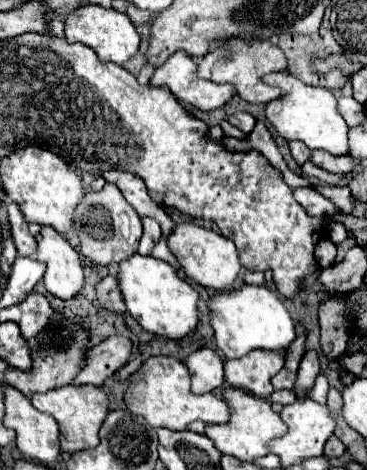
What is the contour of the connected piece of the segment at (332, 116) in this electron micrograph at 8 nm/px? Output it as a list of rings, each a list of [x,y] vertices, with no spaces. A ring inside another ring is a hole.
[[[286,71],[266,75],[264,81],[268,85],[276,85],[282,89],[282,97],[268,103],[266,117],[286,141],[298,139],[298,141],[304,141],[310,149],[322,149],[332,155],[348,155],[350,153],[348,125],[338,111],[336,97],[328,89],[306,85]]]

